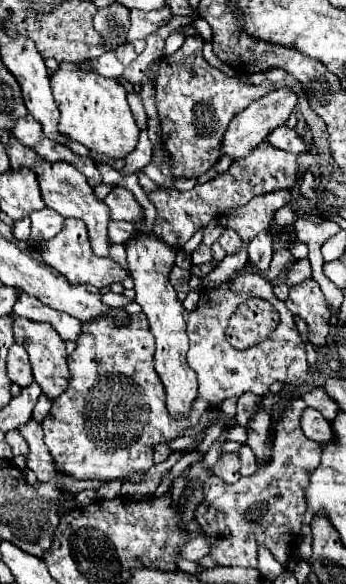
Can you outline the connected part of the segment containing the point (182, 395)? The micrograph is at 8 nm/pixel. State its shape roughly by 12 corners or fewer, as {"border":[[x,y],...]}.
{"border":[[143,232],[127,242],[135,302],[155,336],[171,418],[191,414],[197,376],[183,304],[175,250]]}

